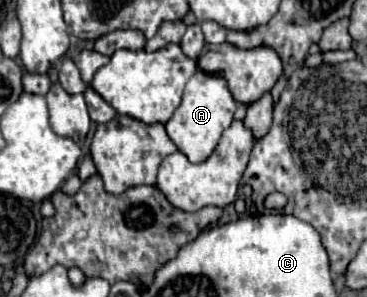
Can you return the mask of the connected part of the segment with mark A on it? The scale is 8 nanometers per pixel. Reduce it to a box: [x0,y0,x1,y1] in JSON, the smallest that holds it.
[165,70,237,162]

